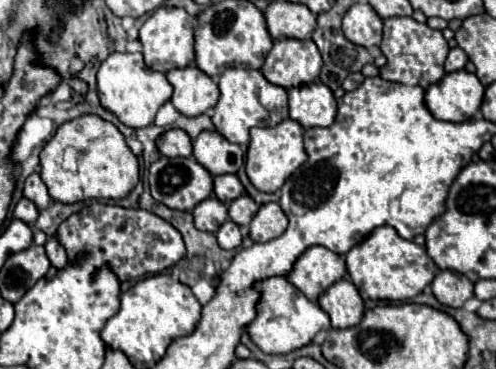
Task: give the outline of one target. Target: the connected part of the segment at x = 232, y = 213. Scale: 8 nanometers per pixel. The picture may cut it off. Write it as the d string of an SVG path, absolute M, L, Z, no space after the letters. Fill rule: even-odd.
M241 195L239 199L231 201L227 211L229 211L229 219L235 221L237 225L249 225L253 215L257 213L259 205L249 197L249 195Z

